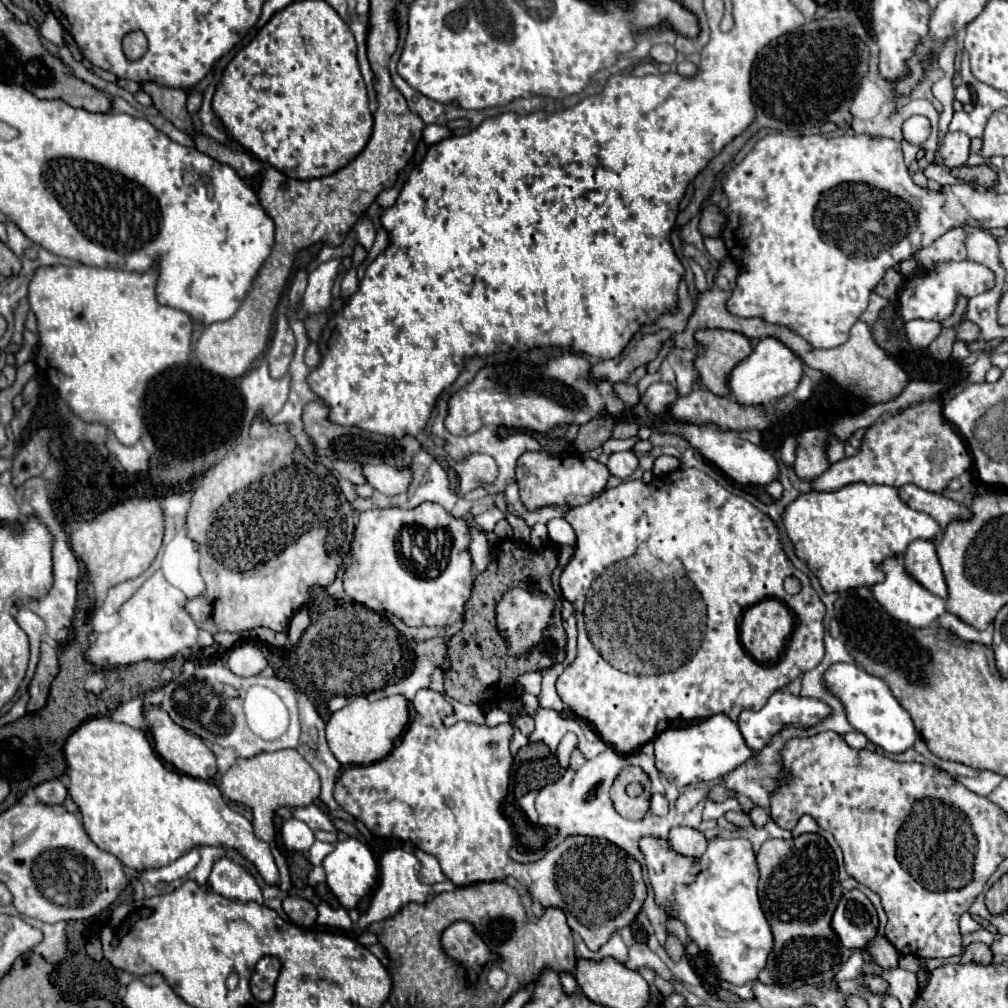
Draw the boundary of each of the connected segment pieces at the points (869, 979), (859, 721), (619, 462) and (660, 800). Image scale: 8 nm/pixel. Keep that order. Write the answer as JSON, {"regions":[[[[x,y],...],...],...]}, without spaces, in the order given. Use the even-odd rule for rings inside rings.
{"regions":[[[[864,976],[864,988],[868,990],[868,992],[872,992],[872,994],[884,994],[886,992],[886,988],[888,988],[888,982],[884,980],[884,978],[880,978],[880,976]]],[[[836,662],[824,672],[822,680],[824,680],[826,688],[844,704],[850,724],[858,732],[862,732],[870,742],[874,742],[876,746],[880,746],[892,754],[912,748],[912,744],[916,740],[916,730],[914,730],[912,718],[892,696],[890,688],[886,686],[886,682],[882,678],[872,676],[854,664]]],[[[616,452],[610,456],[608,460],[608,470],[612,472],[612,476],[618,476],[618,478],[626,478],[630,476],[636,466],[638,466],[638,458],[634,452]]],[[[654,794],[650,800],[650,812],[656,816],[664,816],[668,814],[668,800],[664,794]]]]}

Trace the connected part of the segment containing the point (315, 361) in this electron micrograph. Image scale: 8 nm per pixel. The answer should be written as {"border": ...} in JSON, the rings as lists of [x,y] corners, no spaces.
{"border":[[[312,342],[312,344],[306,348],[304,360],[306,360],[306,364],[308,364],[310,368],[316,368],[316,366],[320,364],[320,350],[318,350],[318,344],[316,344],[316,342]]]}

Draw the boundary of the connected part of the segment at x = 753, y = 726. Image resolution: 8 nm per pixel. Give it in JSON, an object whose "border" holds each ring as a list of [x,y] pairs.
{"border":[[[774,692],[762,710],[758,710],[758,712],[744,710],[738,718],[738,726],[740,726],[740,732],[742,732],[748,748],[762,750],[770,742],[770,738],[784,726],[812,726],[828,714],[830,714],[830,708],[826,704],[822,704],[820,700],[802,698],[802,696],[788,694],[788,692]]]}

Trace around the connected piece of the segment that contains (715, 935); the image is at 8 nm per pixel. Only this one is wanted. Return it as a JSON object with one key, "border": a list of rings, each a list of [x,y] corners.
{"border":[[[642,836],[638,840],[638,848],[646,860],[656,906],[660,906],[666,912],[666,916],[684,922],[688,938],[706,954],[708,962],[716,968],[716,976],[736,986],[754,982],[758,972],[766,966],[768,954],[772,950],[772,932],[756,894],[760,870],[750,840],[716,836],[708,842],[706,852],[698,858],[678,854],[664,838],[656,838],[656,836]]]}

